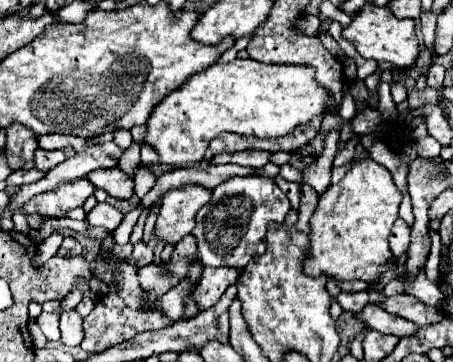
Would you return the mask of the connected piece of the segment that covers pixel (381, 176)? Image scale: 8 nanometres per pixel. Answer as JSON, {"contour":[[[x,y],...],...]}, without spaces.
{"contour":[[[372,159],[356,161],[344,179],[330,185],[318,199],[310,217],[310,249],[302,263],[302,271],[310,277],[326,275],[336,281],[370,281],[390,251],[388,237],[398,219],[400,201],[402,193],[394,185],[386,167]]]}

